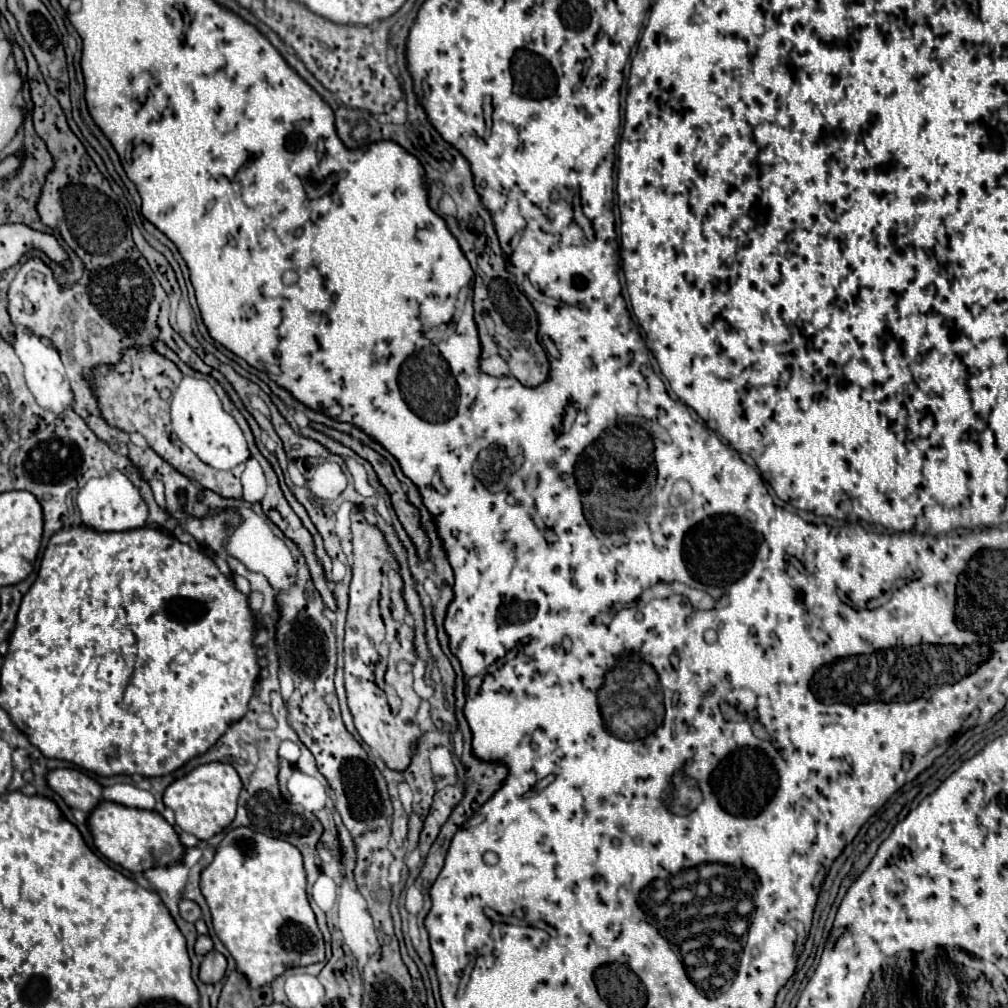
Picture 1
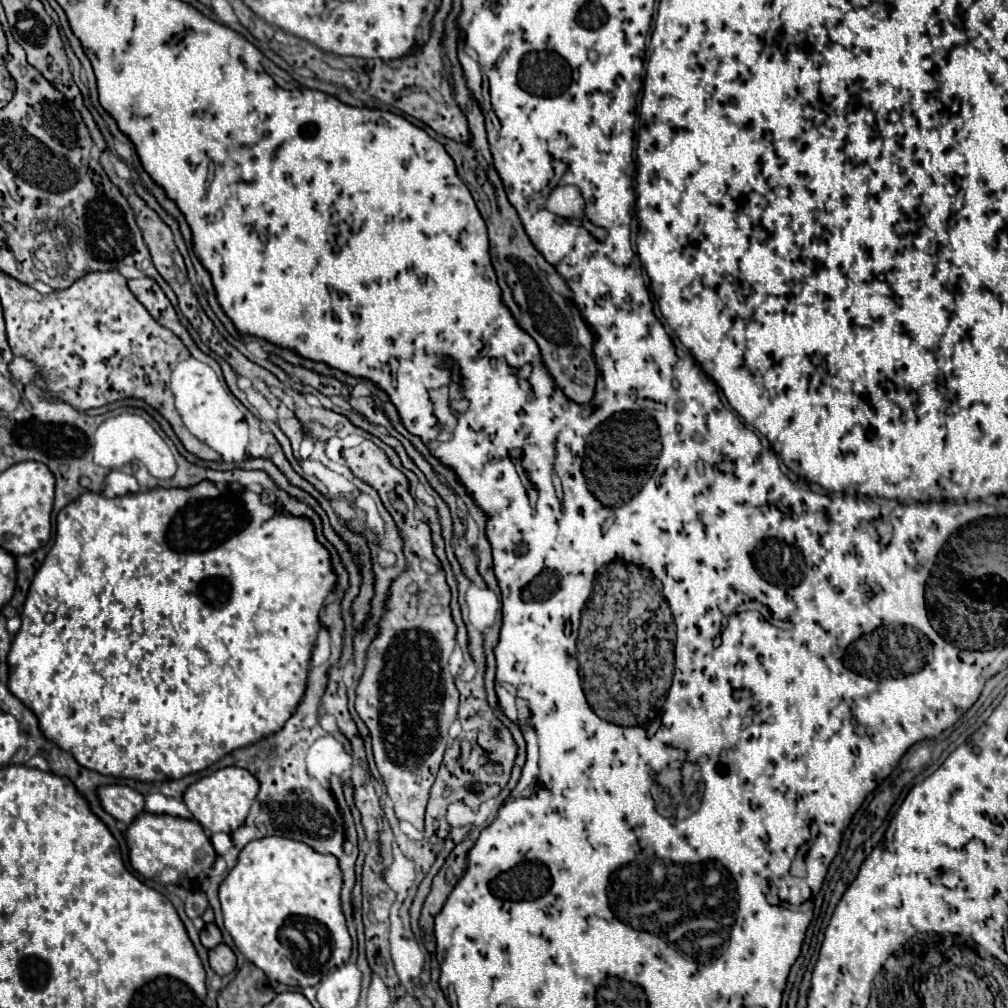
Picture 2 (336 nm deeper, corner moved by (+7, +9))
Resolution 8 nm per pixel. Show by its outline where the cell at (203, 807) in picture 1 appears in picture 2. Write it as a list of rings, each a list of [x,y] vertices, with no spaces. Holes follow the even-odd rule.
[[[228,766],[190,784],[184,792],[184,804],[194,816],[194,820],[200,826],[208,828],[210,832],[234,832],[238,826],[244,824],[256,794],[258,794],[258,780],[244,768]]]

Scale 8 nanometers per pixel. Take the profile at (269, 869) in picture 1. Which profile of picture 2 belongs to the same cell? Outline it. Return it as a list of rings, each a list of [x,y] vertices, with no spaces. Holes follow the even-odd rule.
[[[266,836],[248,842],[236,860],[236,866],[228,872],[220,884],[218,896],[224,916],[224,926],[230,932],[236,948],[246,960],[256,964],[270,980],[286,986],[314,986],[332,968],[344,964],[352,952],[352,940],[346,928],[346,920],[340,908],[342,872],[338,860],[330,854],[318,854],[308,844],[282,836]],[[304,938],[308,948],[304,948]]]

